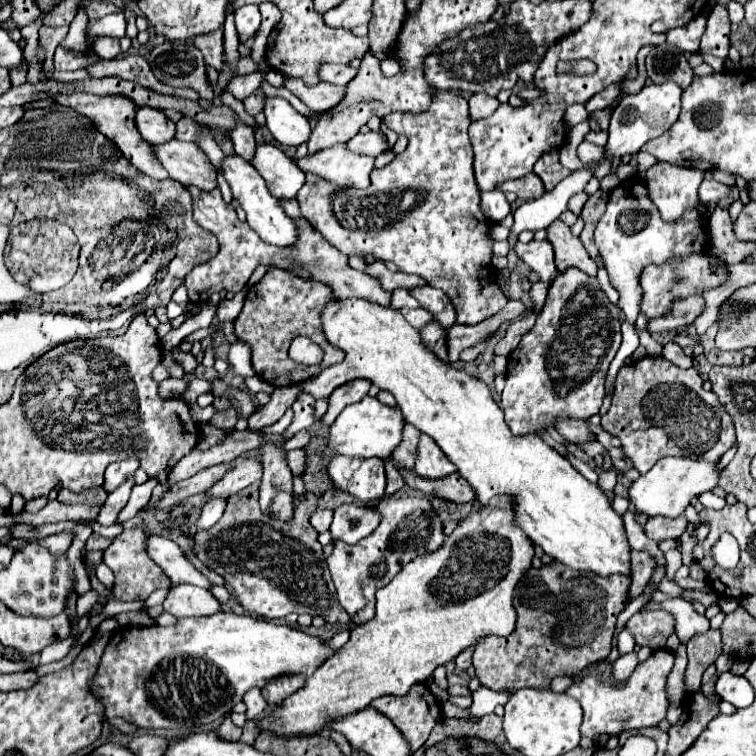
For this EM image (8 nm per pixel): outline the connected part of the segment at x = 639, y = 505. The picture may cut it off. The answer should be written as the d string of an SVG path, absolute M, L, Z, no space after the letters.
M664 457L646 475L640 475L630 487L630 503L648 517L680 517L696 495L712 491L718 485L718 463L694 461L686 457Z

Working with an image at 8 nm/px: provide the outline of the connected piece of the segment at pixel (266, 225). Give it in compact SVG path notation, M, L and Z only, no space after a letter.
M238 155L224 157L224 177L234 193L234 199L238 199L240 205L244 207L250 227L262 237L262 241L270 245L278 245L278 247L292 247L298 241L298 229L296 229L294 219L284 213L282 203L274 199L274 195L270 195L266 181L258 175L258 171L254 171L254 167L248 161L244 161Z

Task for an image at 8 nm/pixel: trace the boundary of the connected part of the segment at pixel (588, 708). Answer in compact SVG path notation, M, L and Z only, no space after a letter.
M658 649L650 655L650 659L646 663L640 663L634 673L622 681L622 683L616 683L614 677L612 677L612 669L610 669L610 663L598 663L590 673L576 673L574 675L574 683L566 689L566 693L574 699L580 701L582 709L584 709L584 721L582 721L582 735L584 737L596 737L600 733L608 733L608 735L618 735L622 731L628 731L628 729L642 729L642 727L656 727L664 717L666 717L666 711L668 711L668 697L666 697L666 677L668 673L672 671L674 667L674 653L668 651L668 649Z

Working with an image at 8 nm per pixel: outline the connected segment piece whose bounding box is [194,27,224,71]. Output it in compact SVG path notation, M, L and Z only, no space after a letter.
M222 27L218 31L214 31L214 35L198 35L198 39L194 39L194 45L202 51L204 59L208 65L216 67L218 71L224 65L224 41L222 41Z

